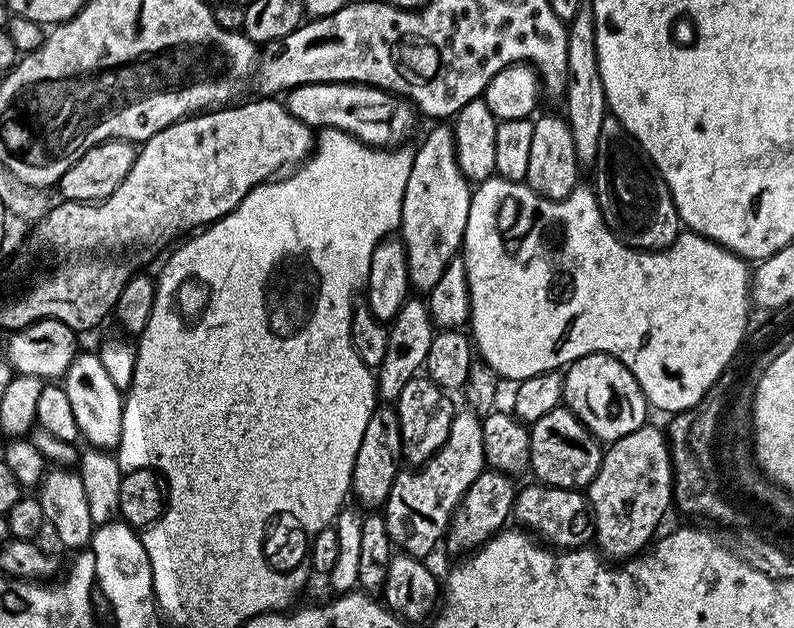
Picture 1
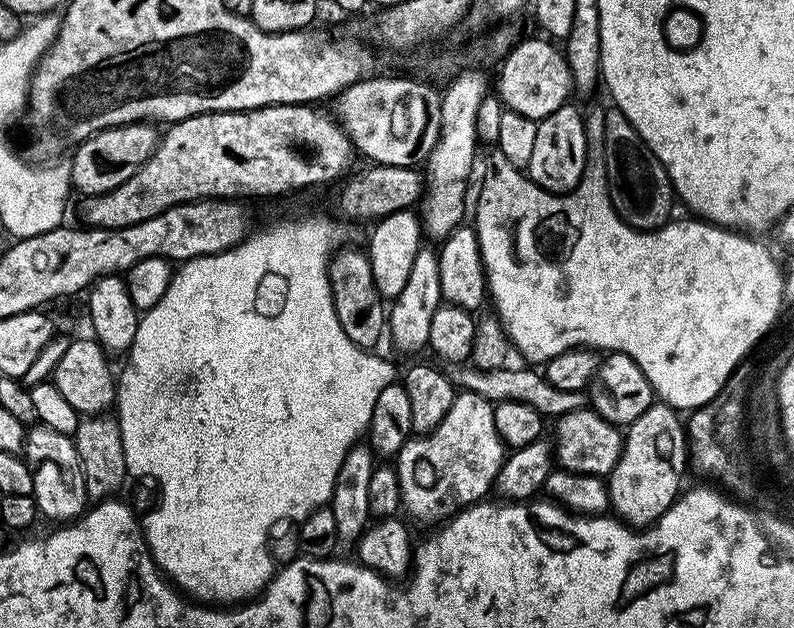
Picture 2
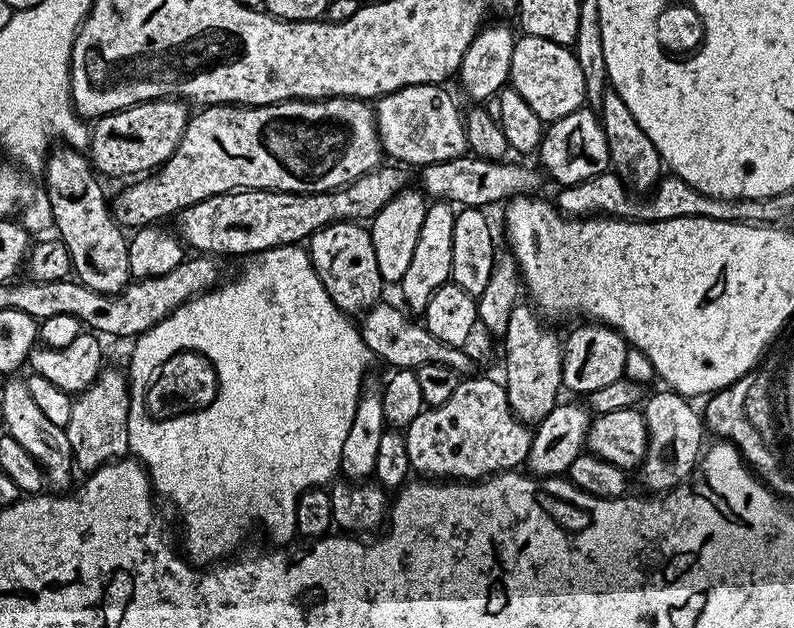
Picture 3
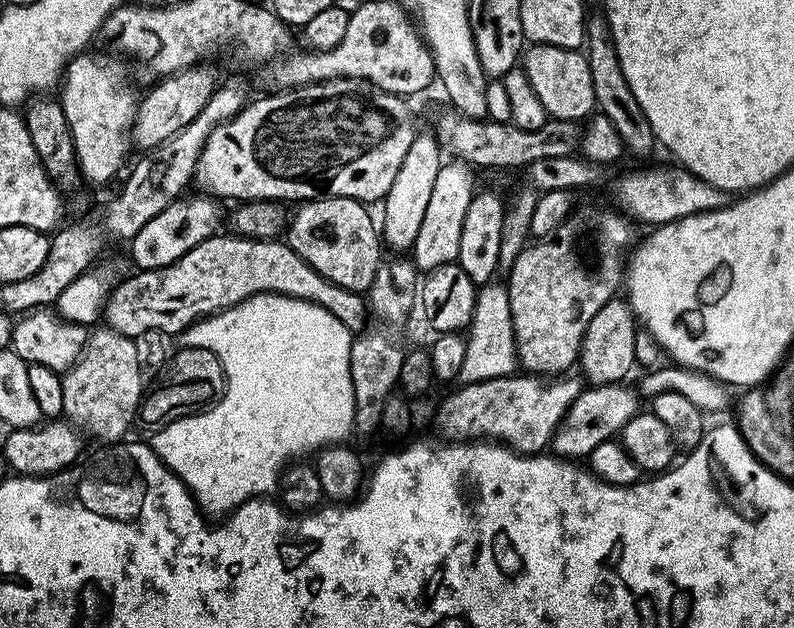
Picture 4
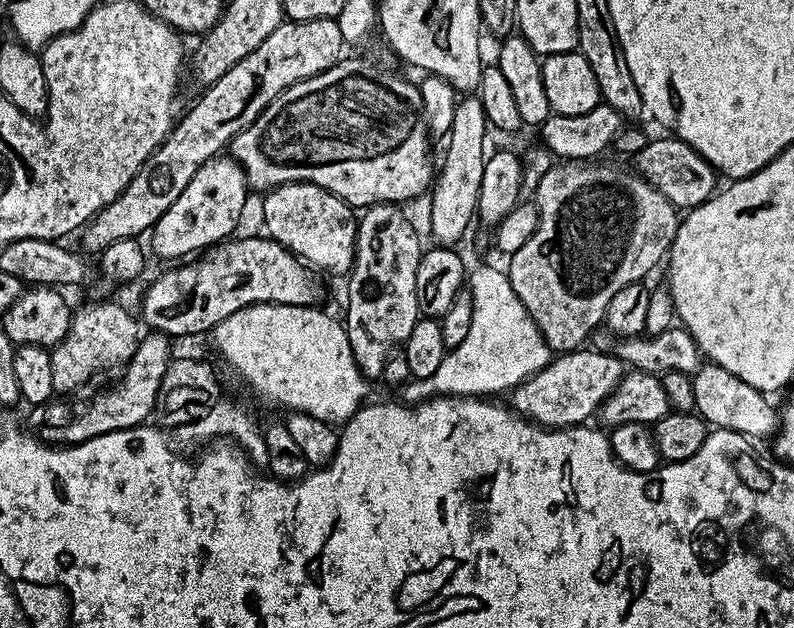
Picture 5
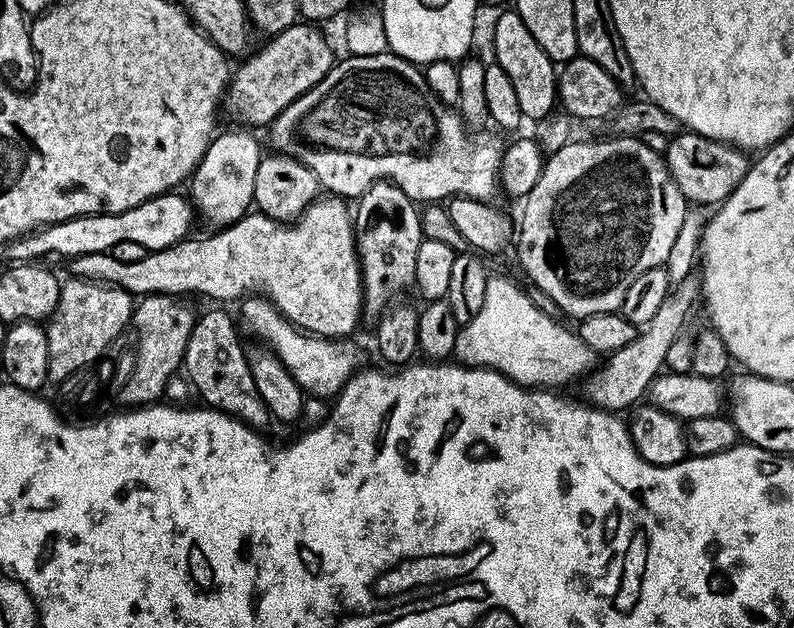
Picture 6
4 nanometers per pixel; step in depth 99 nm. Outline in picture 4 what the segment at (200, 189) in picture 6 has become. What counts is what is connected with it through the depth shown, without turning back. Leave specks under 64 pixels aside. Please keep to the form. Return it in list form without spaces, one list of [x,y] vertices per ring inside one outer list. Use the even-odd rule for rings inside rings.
[[[207,194],[185,195],[176,199],[172,204],[166,206],[157,217],[146,222],[142,230],[138,231],[136,237],[130,241],[132,247],[132,260],[137,269],[161,268],[170,266],[182,254],[194,250],[198,242],[217,235],[220,224],[220,208],[215,199]]]

